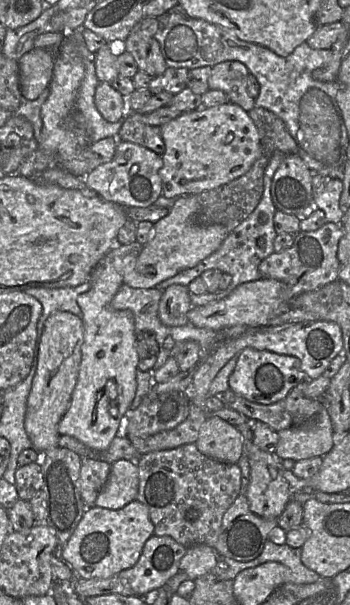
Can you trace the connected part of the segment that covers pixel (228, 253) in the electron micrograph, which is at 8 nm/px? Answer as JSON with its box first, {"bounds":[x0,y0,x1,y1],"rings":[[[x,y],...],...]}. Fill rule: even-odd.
{"bounds":[163,152,286,306],"rings":[[[275,152],[270,158],[263,175],[263,194],[254,211],[237,227],[235,227],[233,231],[229,233],[229,235],[225,238],[220,247],[214,253],[202,260],[196,266],[183,270],[175,276],[166,279],[165,283],[163,283],[163,288],[166,289],[173,284],[188,286],[191,281],[193,281],[197,277],[200,277],[202,273],[206,270],[218,269],[222,273],[230,274],[232,276],[232,281],[227,289],[221,291],[219,290],[215,293],[201,294],[198,295],[197,298],[195,298],[198,306],[204,306],[223,299],[241,284],[252,282],[262,278],[259,272],[259,265],[265,258],[267,258],[274,252],[274,240],[277,236],[273,222],[273,218],[277,210],[271,198],[271,182],[275,171],[285,157],[286,154],[282,152]],[[260,213],[266,214],[266,222],[264,224],[259,223]],[[259,237],[262,237],[265,241],[265,246],[262,248],[259,248],[257,246],[257,239]]]}

